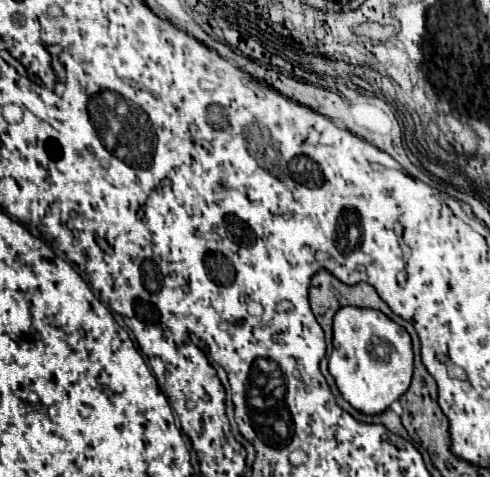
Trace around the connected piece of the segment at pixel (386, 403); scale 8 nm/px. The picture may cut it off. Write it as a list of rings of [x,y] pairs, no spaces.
[[[340,308],[334,316],[334,350],[328,360],[330,374],[346,402],[366,416],[382,414],[410,386],[412,344],[408,332],[388,320],[382,312],[364,312],[364,308]]]

